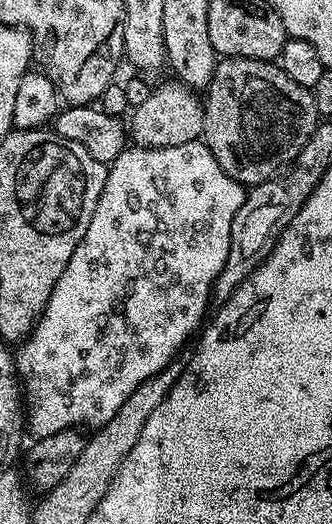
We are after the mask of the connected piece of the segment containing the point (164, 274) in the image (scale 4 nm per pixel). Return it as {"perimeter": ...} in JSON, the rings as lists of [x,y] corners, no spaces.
{"perimeter":[[[201,139],[167,148],[130,146],[115,158],[113,164],[109,165],[104,190],[96,202],[96,210],[92,210],[92,222],[88,222],[88,230],[84,230],[80,246],[72,250],[72,258],[68,258],[68,266],[64,266],[64,274],[60,274],[60,282],[56,282],[44,310],[38,315],[34,329],[17,345],[18,352],[16,348],[16,372],[24,389],[24,420],[29,431],[31,428],[35,432],[35,437],[56,434],[65,428],[103,428],[112,414],[116,414],[116,410],[120,410],[120,406],[128,402],[128,394],[132,394],[132,390],[136,390],[140,382],[148,382],[148,378],[163,372],[172,363],[177,357],[174,355],[181,350],[182,343],[199,331],[207,315],[206,307],[212,304],[214,279],[218,277],[220,270],[224,270],[224,262],[228,258],[232,218],[236,218],[236,210],[240,210],[240,206],[246,201],[246,193],[247,189],[243,185],[228,178],[228,174],[220,170],[220,162],[216,162],[212,150],[208,150]]]}

